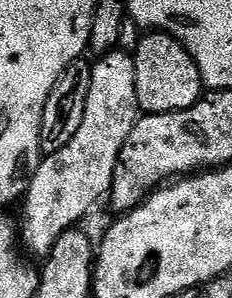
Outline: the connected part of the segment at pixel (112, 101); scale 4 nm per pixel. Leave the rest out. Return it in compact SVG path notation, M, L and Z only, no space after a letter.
M119 48L111 50L109 54L101 54L92 62L90 72L90 92L86 95L86 112L82 116L82 124L70 144L66 148L58 148L58 152L46 154L41 157L40 167L34 172L34 176L28 185L28 192L22 199L24 206L24 226L19 227L18 238L37 260L47 258L54 248L58 236L62 232L73 229L80 221L99 204L109 197L112 182L116 178L116 165L120 159L122 148L126 144L126 136L134 128L136 121L142 116L138 104L138 83L134 77L134 60L127 50Z

